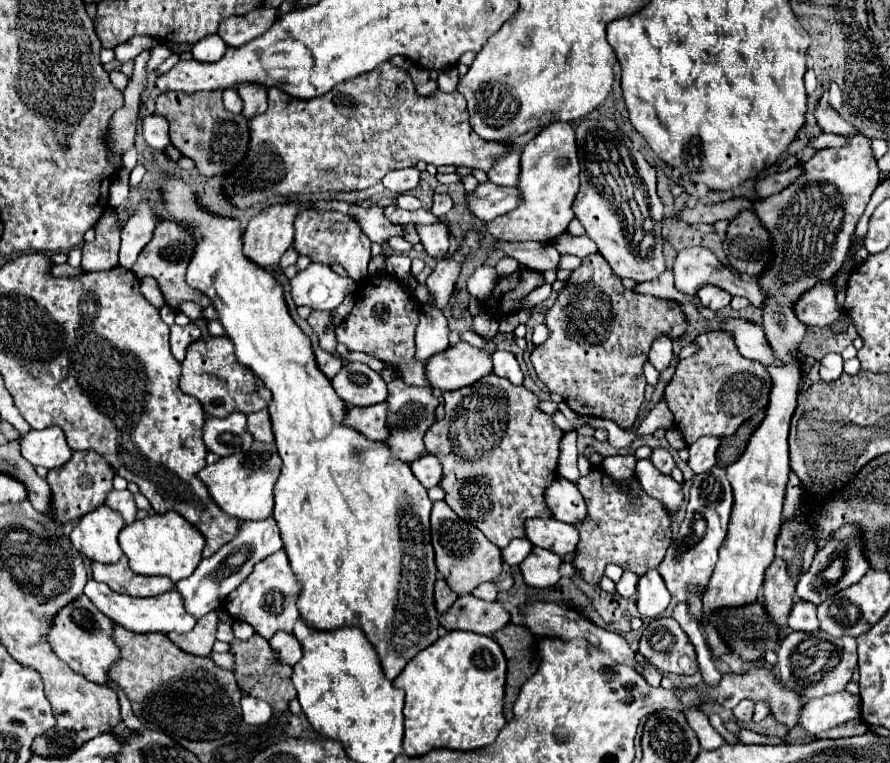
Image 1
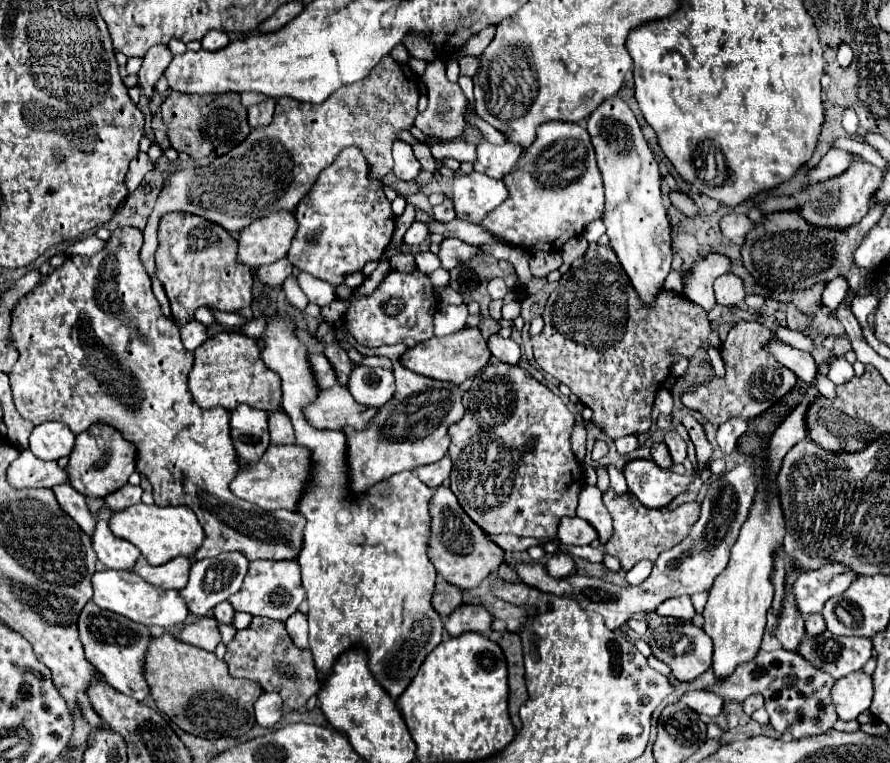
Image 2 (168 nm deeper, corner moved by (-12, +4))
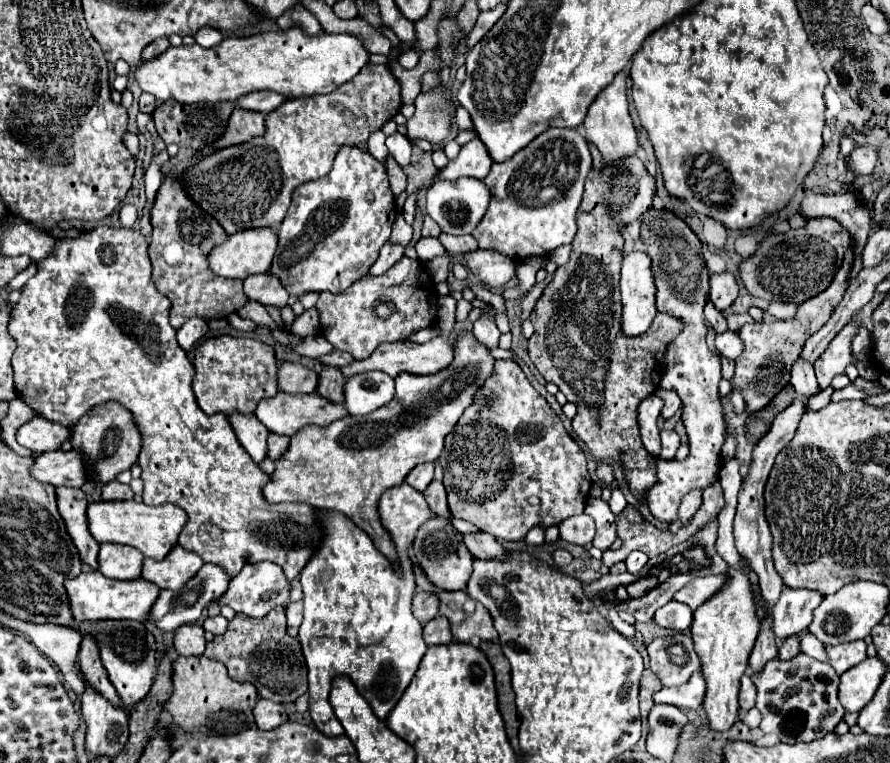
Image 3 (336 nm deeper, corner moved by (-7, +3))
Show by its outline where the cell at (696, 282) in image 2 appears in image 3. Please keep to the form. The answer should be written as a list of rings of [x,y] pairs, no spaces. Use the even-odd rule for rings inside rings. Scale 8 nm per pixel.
[[[709,298],[706,306],[704,307],[704,316],[709,326],[714,328],[718,334],[722,334],[722,332],[726,332],[726,330],[728,330],[728,325],[724,316],[714,308]]]

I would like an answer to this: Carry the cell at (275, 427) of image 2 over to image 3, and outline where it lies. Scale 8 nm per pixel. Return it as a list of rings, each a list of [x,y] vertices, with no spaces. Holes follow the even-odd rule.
[[[270,434],[268,436],[268,458],[270,460],[278,460],[288,450],[288,444],[290,444],[290,438]]]

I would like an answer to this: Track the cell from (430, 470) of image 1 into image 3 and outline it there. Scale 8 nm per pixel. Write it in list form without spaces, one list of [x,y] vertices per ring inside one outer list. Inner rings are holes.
[[[420,464],[410,470],[410,474],[406,476],[406,482],[418,492],[424,492],[426,486],[432,482],[432,478],[434,478],[434,464]]]

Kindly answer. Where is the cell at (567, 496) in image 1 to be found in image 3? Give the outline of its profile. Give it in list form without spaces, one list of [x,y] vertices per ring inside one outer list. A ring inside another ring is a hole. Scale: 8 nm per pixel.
[[[590,498],[584,512],[590,514],[596,522],[596,538],[592,544],[600,550],[608,550],[616,540],[616,518],[614,518],[610,506],[604,500]]]

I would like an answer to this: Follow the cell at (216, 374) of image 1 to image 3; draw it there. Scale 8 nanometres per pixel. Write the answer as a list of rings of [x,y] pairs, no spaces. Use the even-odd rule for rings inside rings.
[[[228,334],[208,338],[204,340],[194,354],[194,368],[196,376],[192,382],[198,406],[204,410],[204,414],[216,414],[222,412],[226,416],[240,412],[240,414],[252,414],[254,406],[262,398],[276,396],[276,358],[274,348],[254,340],[254,338],[234,338]]]

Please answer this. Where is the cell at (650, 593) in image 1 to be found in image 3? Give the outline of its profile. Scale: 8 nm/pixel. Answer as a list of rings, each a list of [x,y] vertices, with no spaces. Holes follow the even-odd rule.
[[[668,602],[654,614],[654,622],[662,628],[674,630],[674,632],[686,632],[692,624],[692,610],[688,606],[682,606],[680,602]]]

